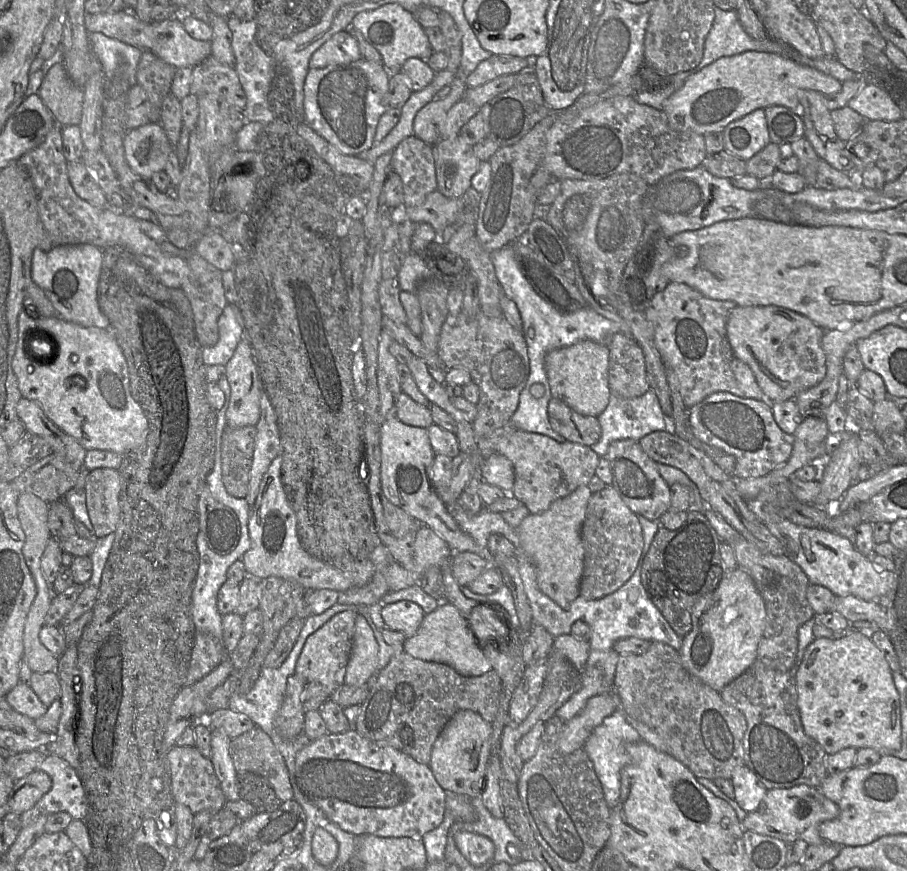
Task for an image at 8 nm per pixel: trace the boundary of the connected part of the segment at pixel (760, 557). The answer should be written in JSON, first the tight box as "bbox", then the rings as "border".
{"bbox":[728,535,815,671],"border":[[[741,535],[728,544],[733,549],[738,567],[750,575],[765,603],[766,627],[758,645],[757,659],[772,669],[789,671],[796,662],[798,629],[815,616],[806,596],[809,579],[787,554],[773,556],[763,553]]]}

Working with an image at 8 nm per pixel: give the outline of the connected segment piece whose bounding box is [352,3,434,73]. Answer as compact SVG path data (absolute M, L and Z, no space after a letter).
M396 3L385 4L375 10L358 13L352 25L364 39L382 56L384 67L390 72L401 72L403 64L411 58L428 60L434 53L424 28L416 21L413 13Z

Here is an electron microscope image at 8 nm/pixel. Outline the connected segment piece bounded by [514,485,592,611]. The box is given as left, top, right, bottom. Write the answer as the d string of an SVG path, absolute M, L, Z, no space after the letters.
M579 486L551 504L546 511L529 514L514 528L518 538L518 546L515 548L518 571L520 564L528 561L533 563L539 589L565 611L580 595L584 568L584 545L580 533L591 495L588 486Z

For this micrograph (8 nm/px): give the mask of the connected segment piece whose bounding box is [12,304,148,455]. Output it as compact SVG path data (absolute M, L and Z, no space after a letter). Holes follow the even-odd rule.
M26 304L26 307L22 309L18 319L18 339L15 354L12 359L12 369L18 381L18 388L21 392L22 397L36 401L44 411L45 415L61 430L67 433L69 436L73 437L77 440L85 450L107 450L123 455L130 450L138 448L141 446L147 438L148 434L148 421L147 418L140 407L140 405L133 399L130 392L130 384L129 384L129 374L128 374L128 366L126 359L123 355L121 348L119 347L113 333L108 329L102 328L92 328L92 327L84 327L69 321L64 320L61 317L46 317L39 314L36 311L36 308L33 304ZM26 332L26 340L32 340L33 338L49 338L53 344L53 356L49 361L42 361L39 359L35 359L31 357L34 353L29 348L29 353L25 351L25 342L24 346L19 346L20 341L20 333Z

